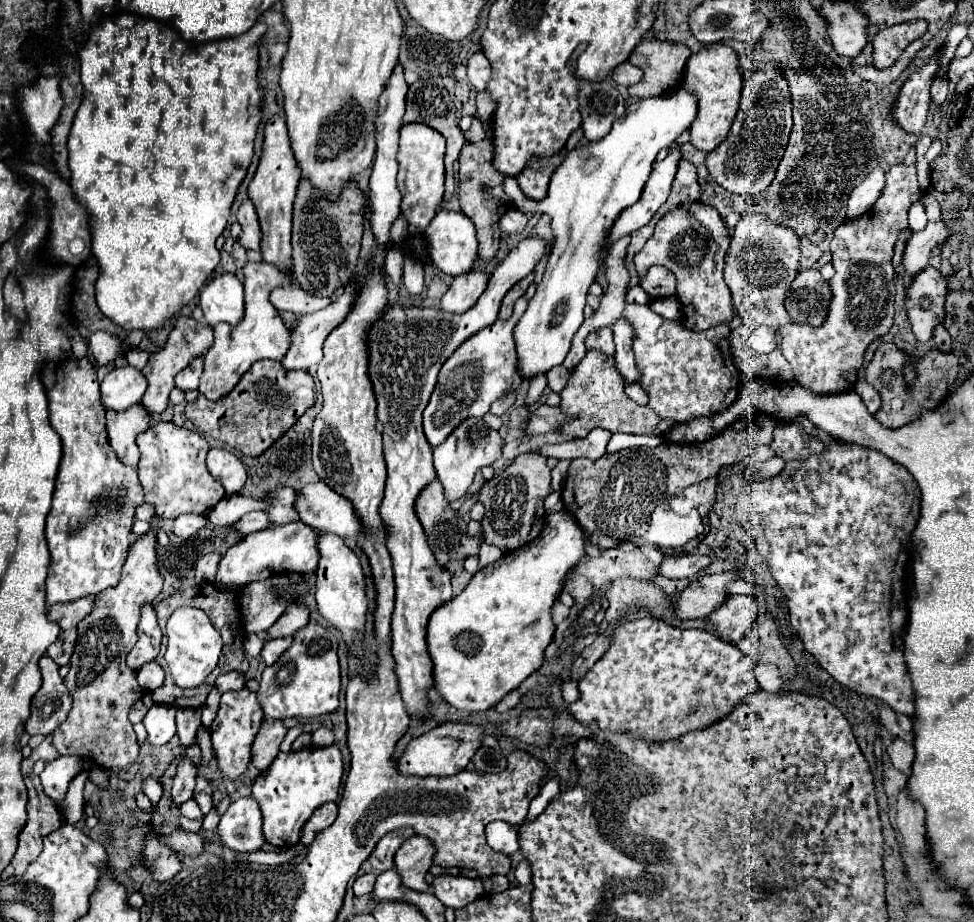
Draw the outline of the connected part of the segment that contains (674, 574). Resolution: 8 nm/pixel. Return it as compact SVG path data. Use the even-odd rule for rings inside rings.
M686 554L686 556L666 556L660 564L660 576L666 578L696 578L700 570L704 570L708 564L712 564L714 554L702 556L702 554Z

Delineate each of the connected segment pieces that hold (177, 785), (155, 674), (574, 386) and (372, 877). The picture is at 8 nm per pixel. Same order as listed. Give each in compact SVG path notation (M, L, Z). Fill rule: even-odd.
M178 746L178 774L170 788L170 804L180 806L182 802L190 800L196 786L196 766L190 762L186 748Z
M148 662L138 670L138 684L144 690L152 692L154 688L162 686L162 682L164 682L164 670L158 662Z
M588 350L584 360L572 370L570 380L560 396L562 396L560 404L562 412L578 416L578 420L568 422L562 430L576 438L588 436L590 430L594 428L604 428L610 432L626 432L626 434L650 434L650 436L658 434L658 422L662 418L652 408L638 406L624 394L622 376L618 376L618 370L614 368L614 358L598 350Z
M364 874L354 882L354 894L356 896L364 896L370 894L374 890L374 882L376 882L376 874Z

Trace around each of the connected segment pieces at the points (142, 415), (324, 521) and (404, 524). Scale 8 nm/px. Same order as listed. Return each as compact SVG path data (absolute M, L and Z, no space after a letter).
M134 404L128 410L106 412L106 432L110 446L118 458L128 466L138 466L140 452L136 446L136 436L144 432L150 424L150 412L142 404Z
M324 482L308 484L296 490L294 508L304 524L320 532L334 532L342 538L358 538L362 534L362 524L356 518L352 504L328 488Z
M532 236L520 240L510 254L496 266L488 288L474 308L462 314L450 314L440 308L422 308L408 304L388 304L384 314L366 332L368 344L368 376L378 402L376 416L384 424L384 458L388 468L386 496L380 506L380 518L386 528L386 546L394 562L396 574L396 608L392 614L392 656L396 660L396 676L406 712L414 720L428 720L428 692L434 688L434 662L426 646L426 626L434 608L452 600L450 574L438 566L430 552L426 534L416 516L414 504L418 494L436 480L432 464L432 448L422 432L422 410L436 386L436 376L450 354L472 334L492 324L498 316L500 302L506 292L524 276L528 276L538 260L548 254L550 244Z

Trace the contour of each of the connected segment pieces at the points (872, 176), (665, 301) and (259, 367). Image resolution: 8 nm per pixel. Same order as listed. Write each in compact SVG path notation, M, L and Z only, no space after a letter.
M880 168L872 170L864 182L850 194L848 198L848 212L846 212L846 220L856 220L860 218L864 212L868 212L874 202L878 200L878 196L884 190L884 172Z
M676 296L652 300L652 302L650 302L650 308L652 308L656 314L660 314L662 318L666 318L666 320L676 320L676 322L682 322L682 320L684 320L682 306L680 306L680 302L678 302Z
M258 360L222 400L212 402L206 396L198 396L194 404L186 404L186 418L198 432L204 432L214 440L240 450L244 456L254 458L286 434L298 418L314 406L314 402L316 386L308 370L286 370L278 360Z

